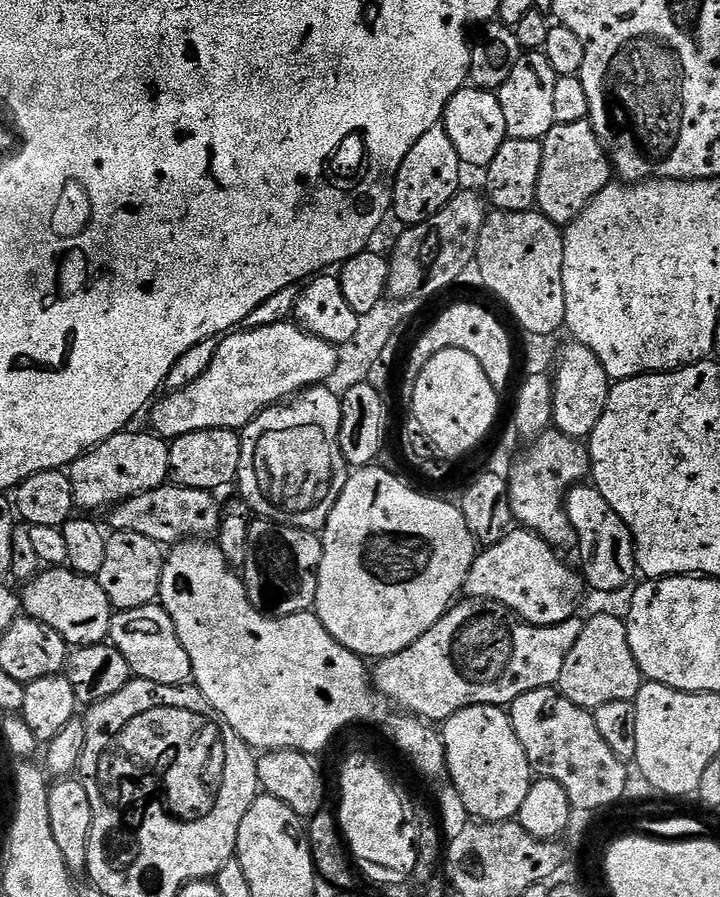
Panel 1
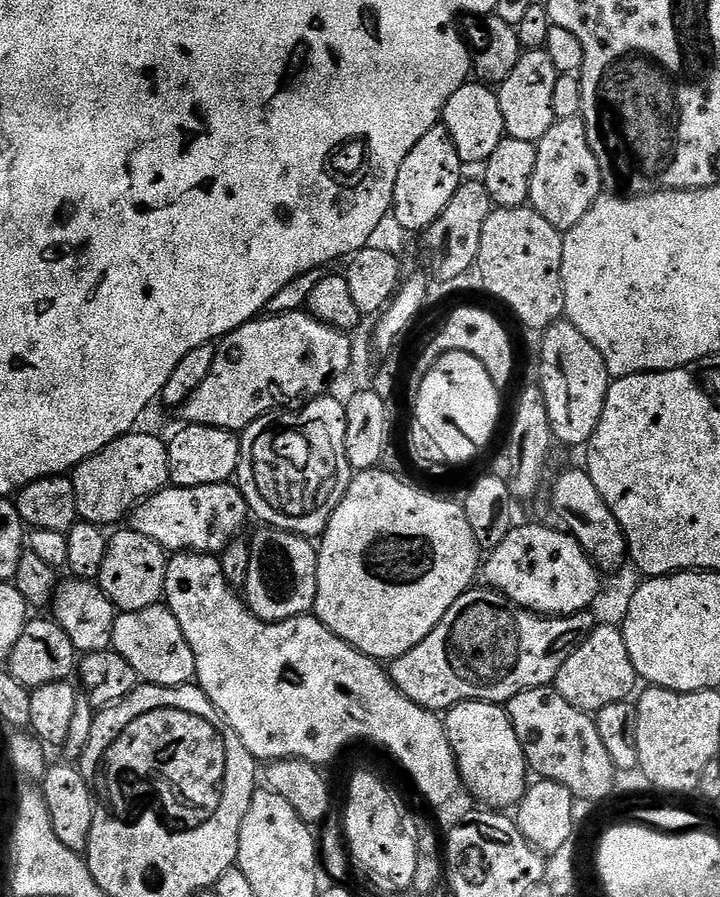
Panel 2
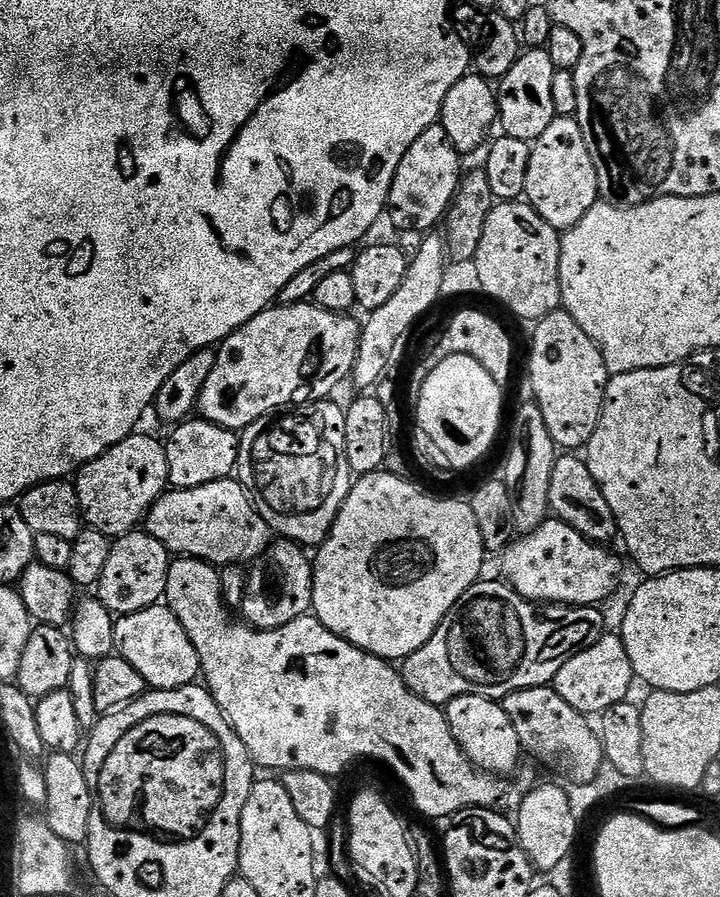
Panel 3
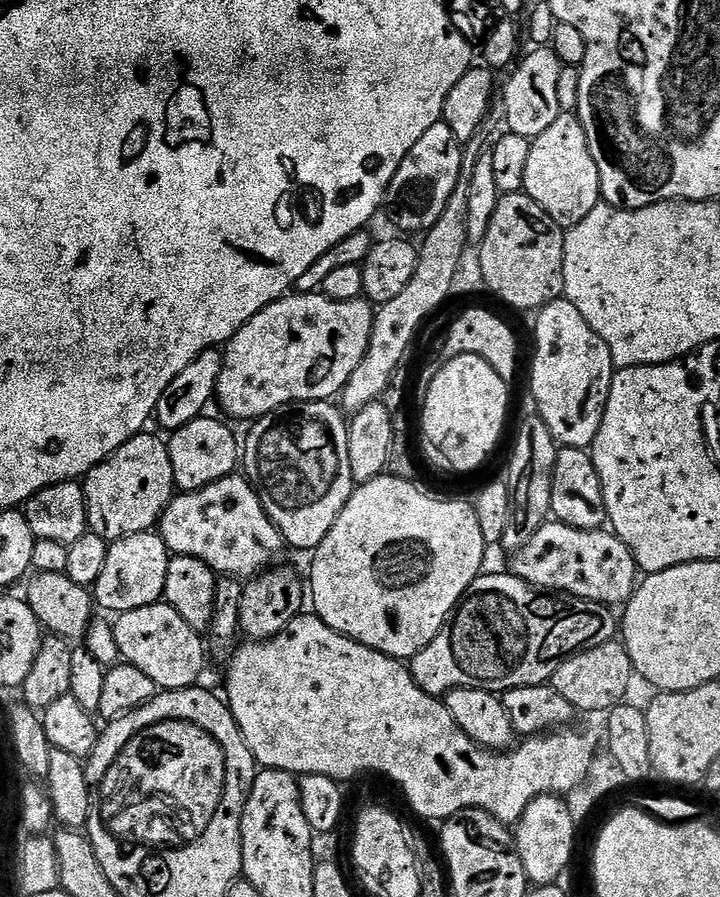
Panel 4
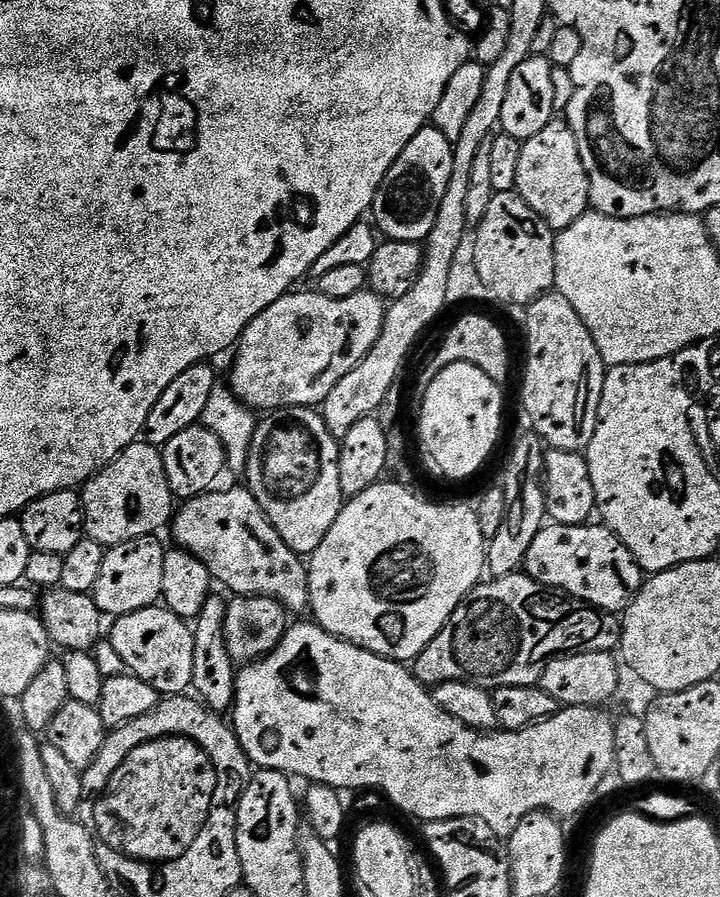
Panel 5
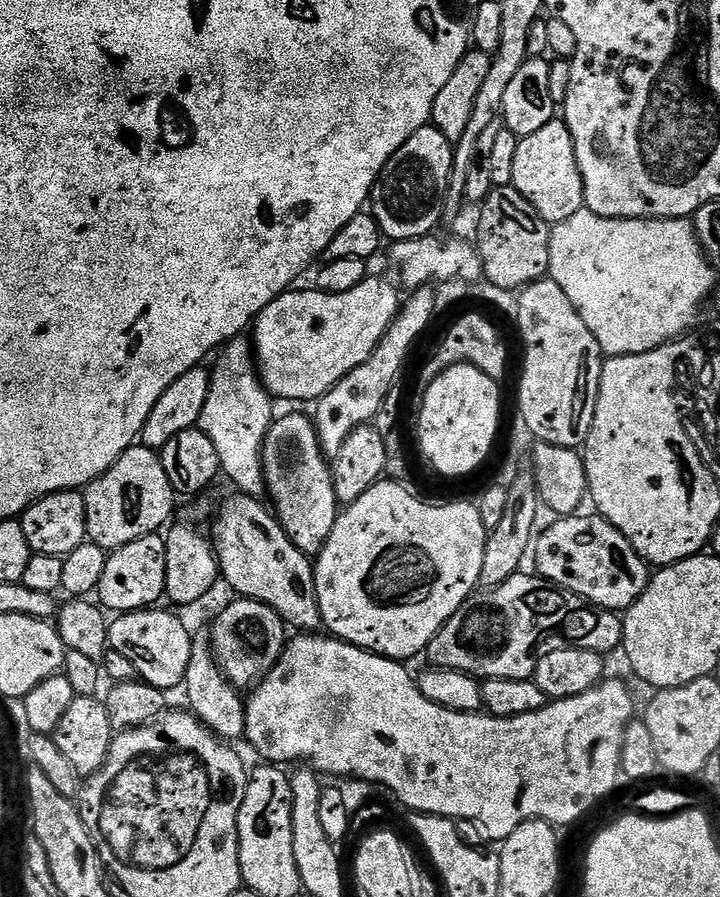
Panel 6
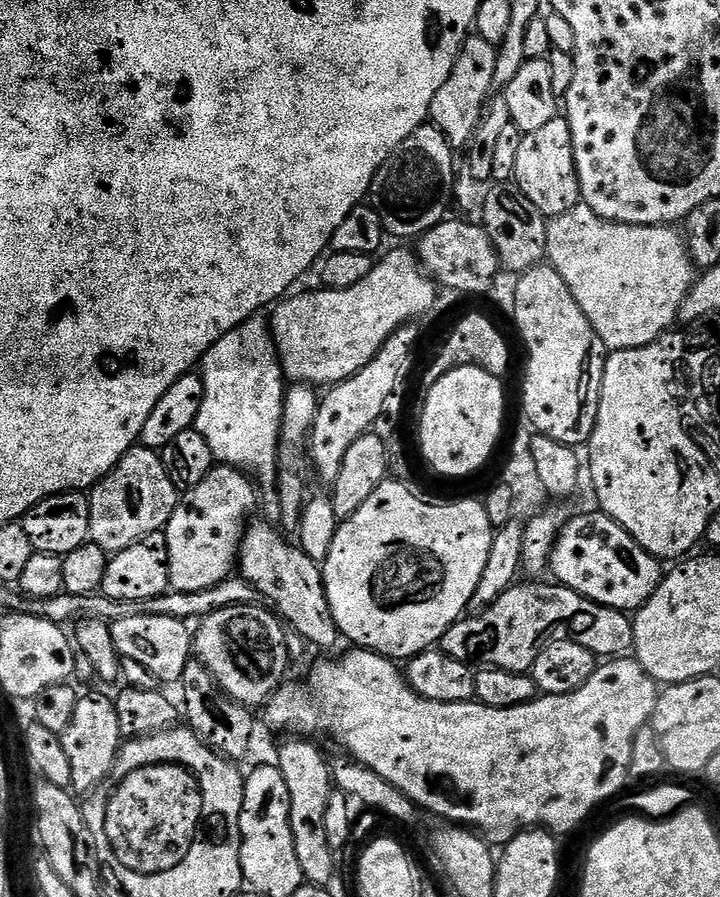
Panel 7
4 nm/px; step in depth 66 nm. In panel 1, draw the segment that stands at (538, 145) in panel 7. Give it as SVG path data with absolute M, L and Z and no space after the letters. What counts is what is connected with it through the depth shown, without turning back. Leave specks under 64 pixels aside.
M587 120L556 124L544 135L542 141L542 170L538 174L536 208L557 226L573 224L586 210L586 206L613 179L608 156L598 142Z

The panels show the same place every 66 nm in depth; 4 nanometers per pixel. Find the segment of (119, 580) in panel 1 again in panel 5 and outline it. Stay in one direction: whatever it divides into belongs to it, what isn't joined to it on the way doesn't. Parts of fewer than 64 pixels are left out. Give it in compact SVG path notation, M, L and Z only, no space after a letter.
M155 535L127 540L113 544L105 551L102 571L90 595L97 608L105 617L115 618L153 607L164 594L164 553L165 545L156 541Z

